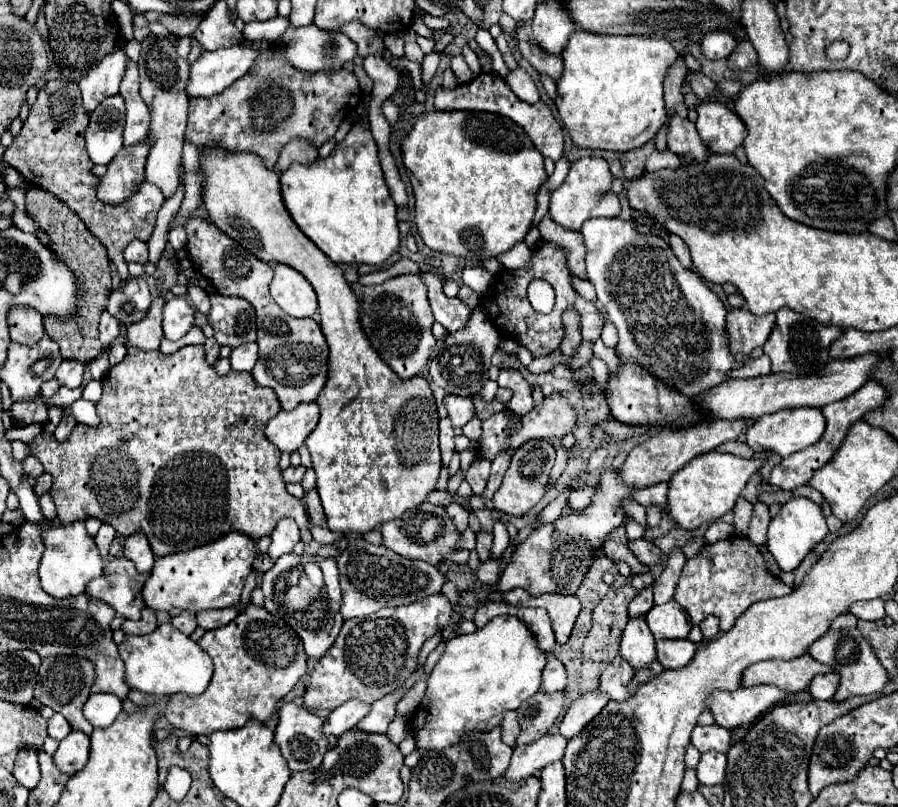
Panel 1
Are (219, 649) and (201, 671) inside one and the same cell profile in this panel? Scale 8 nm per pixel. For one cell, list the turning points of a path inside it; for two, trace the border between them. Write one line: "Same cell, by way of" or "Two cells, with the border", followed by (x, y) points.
Two cells, with the border (166, 699), (178, 693), (198, 696), (203, 694), (209, 687), (214, 672), (212, 656), (209, 656), (197, 643)

